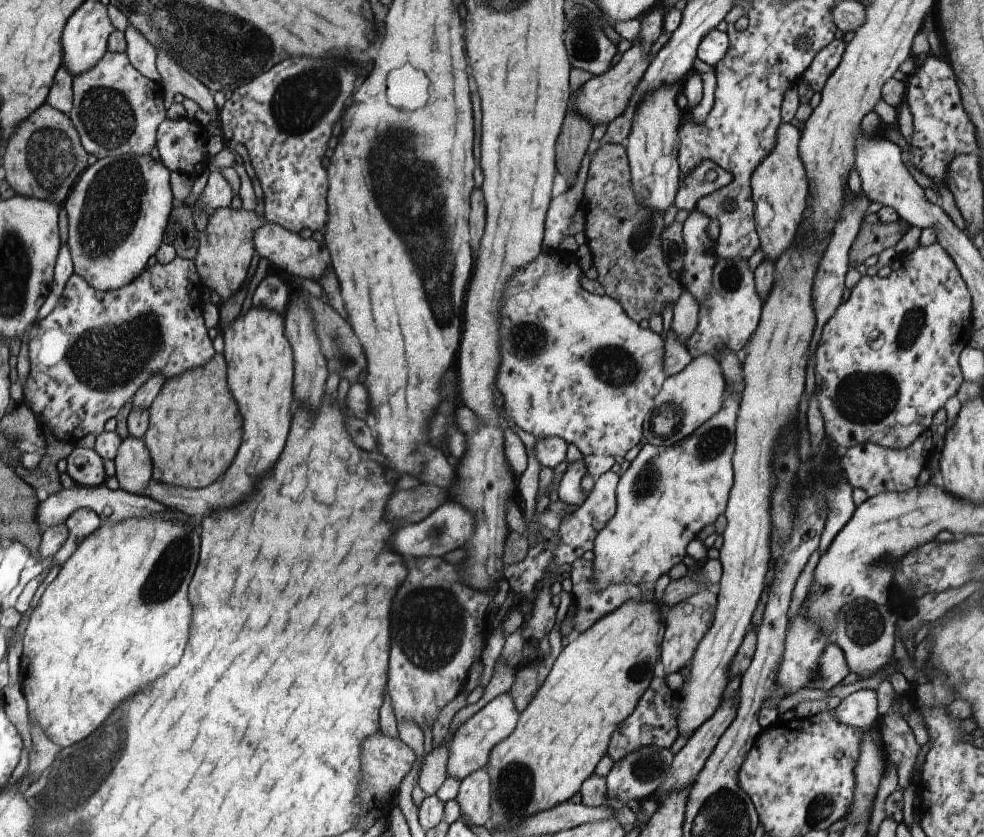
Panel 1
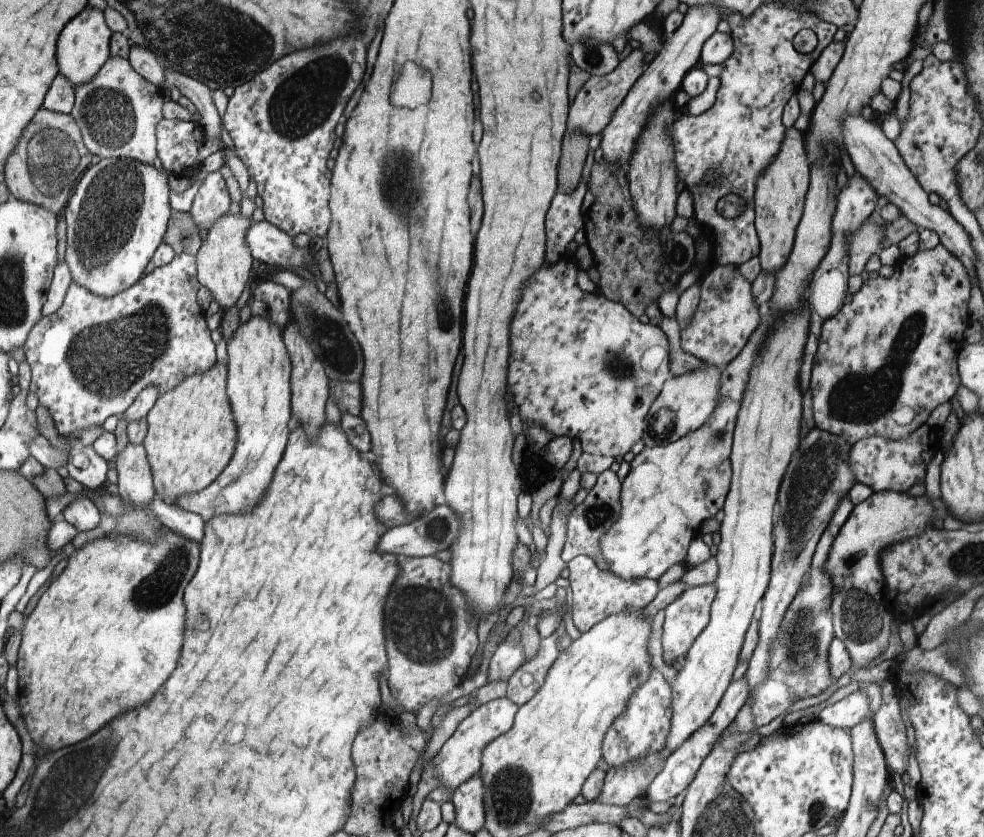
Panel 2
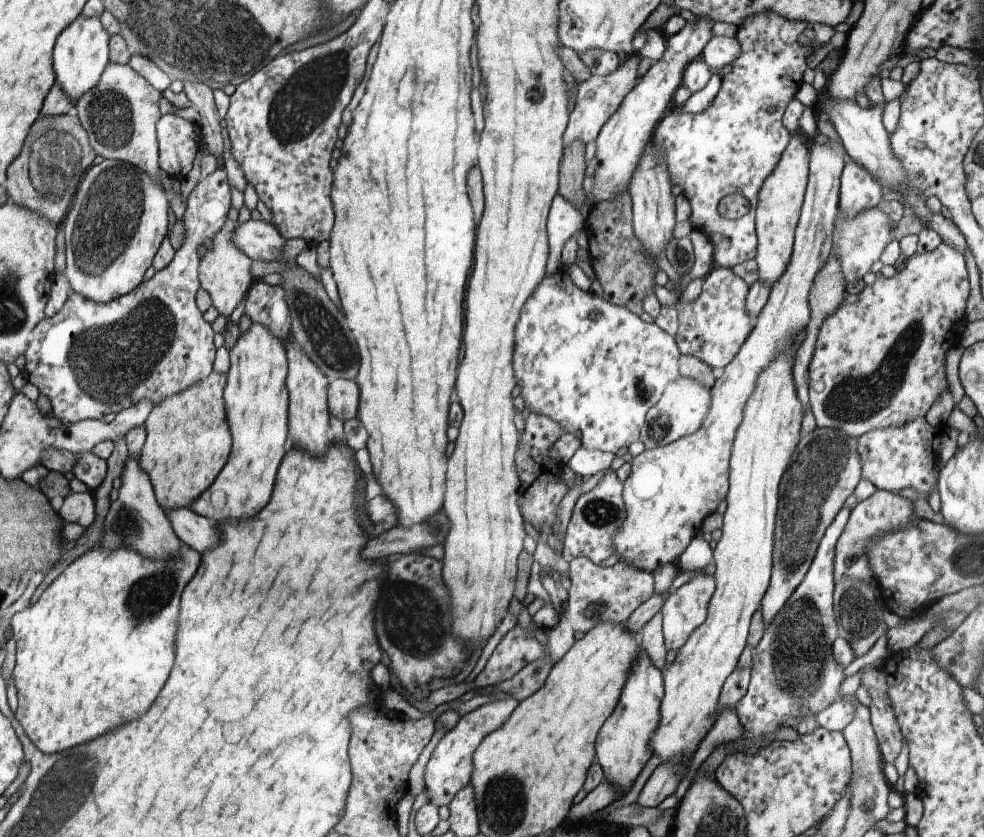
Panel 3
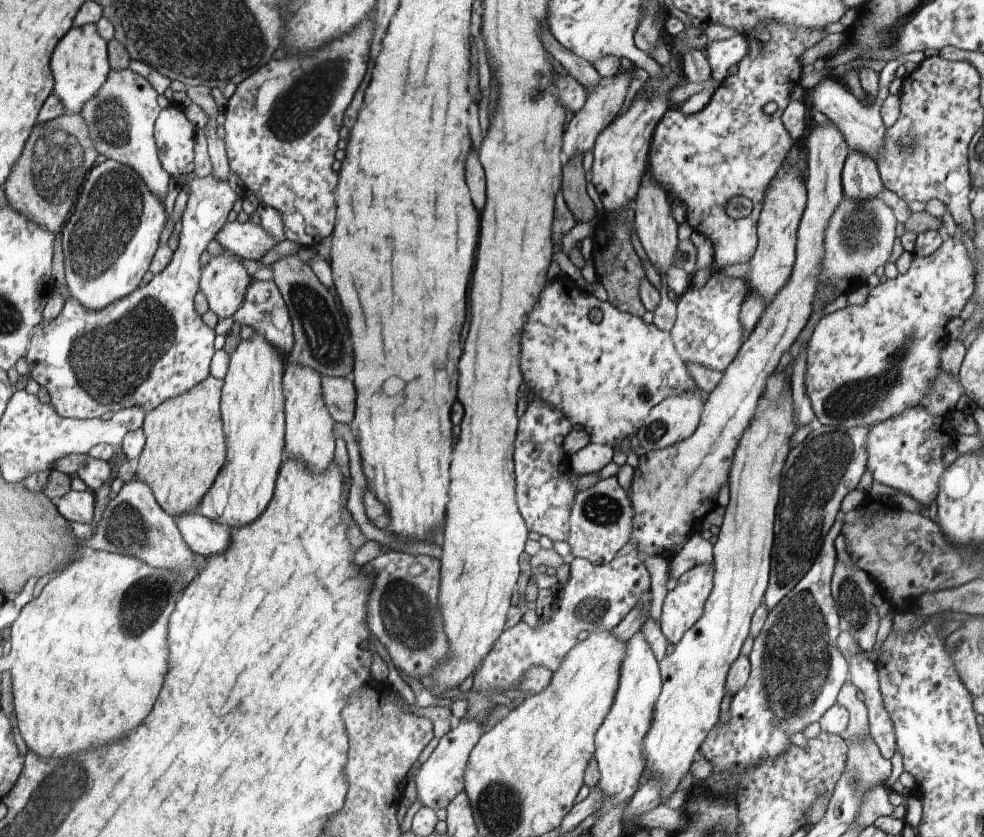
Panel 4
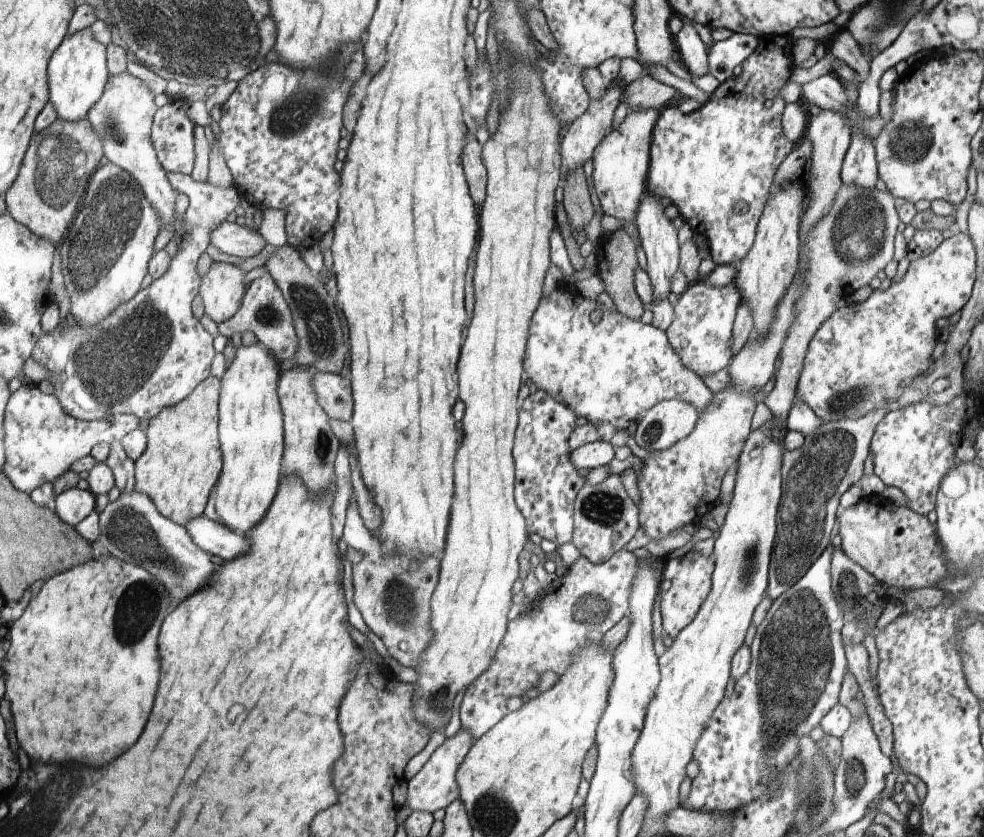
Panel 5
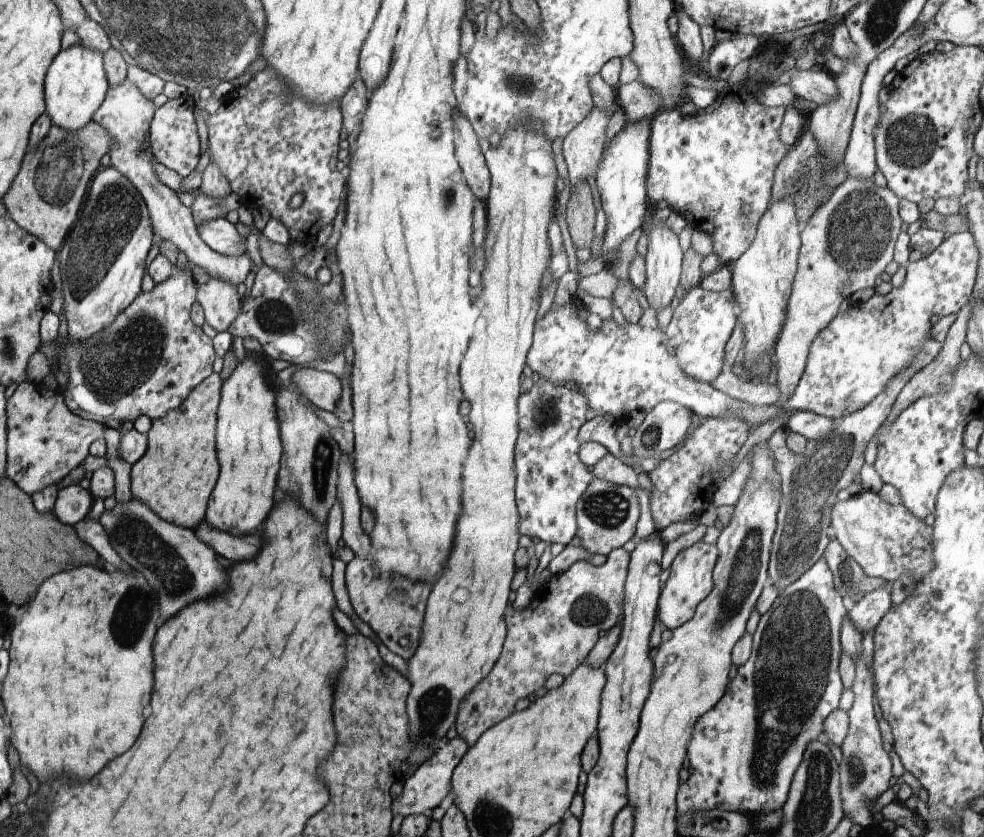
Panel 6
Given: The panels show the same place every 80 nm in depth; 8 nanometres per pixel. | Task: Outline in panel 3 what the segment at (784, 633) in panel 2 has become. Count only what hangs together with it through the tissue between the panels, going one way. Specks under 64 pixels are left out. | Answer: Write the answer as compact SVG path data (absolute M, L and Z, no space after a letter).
M843 506L840 509L840 512L836 515L834 522L830 523L830 526L825 530L824 536L822 540L820 540L819 545L817 546L812 564L804 577L804 580L800 583L800 586L795 590L795 593L789 598L789 601L783 606L783 609L774 617L774 620L766 627L766 630L763 632L762 640L758 643L756 650L756 656L753 658L752 662L752 673L751 679L749 680L749 687L746 693L746 696L742 697L740 703L737 705L736 711L739 721L741 722L744 730L746 730L746 734L744 737L740 739L746 739L748 742L748 746L750 749L747 752L742 753L751 753L752 751L757 751L766 745L769 745L772 742L772 734L773 731L778 728L778 726L791 726L796 728L799 720L810 713L814 713L817 715L823 708L826 708L828 705L831 705L836 698L838 698L838 691L840 688L840 684L844 680L844 667L835 661L833 657L832 645L833 642L838 637L838 629L837 629L837 620L834 614L833 609L833 592L835 591L835 578L834 578L834 568L833 568L833 560L835 555L835 544L838 540L838 537L842 534L844 527L849 519L849 514L851 510L848 506Z

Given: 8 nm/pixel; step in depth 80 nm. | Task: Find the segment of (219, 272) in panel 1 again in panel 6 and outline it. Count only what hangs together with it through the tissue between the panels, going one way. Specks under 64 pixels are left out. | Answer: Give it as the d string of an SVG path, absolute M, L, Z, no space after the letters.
M210 277L208 282L198 287L198 302L202 305L205 322L208 322L217 332L226 331L229 324L241 311L242 298L238 295L238 287L220 277Z

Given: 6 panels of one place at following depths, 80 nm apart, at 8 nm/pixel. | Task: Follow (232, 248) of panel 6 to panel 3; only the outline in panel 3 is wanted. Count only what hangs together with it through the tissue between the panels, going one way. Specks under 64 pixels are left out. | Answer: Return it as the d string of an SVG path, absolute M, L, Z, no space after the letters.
M264 220L240 223L233 236L237 247L252 260L281 260L286 238L272 223Z

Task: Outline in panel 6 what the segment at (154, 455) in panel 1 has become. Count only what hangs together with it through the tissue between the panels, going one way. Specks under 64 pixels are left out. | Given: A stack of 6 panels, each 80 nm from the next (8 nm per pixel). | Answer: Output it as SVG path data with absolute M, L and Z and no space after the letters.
M212 373L205 378L189 398L177 409L166 413L164 417L151 419L151 428L147 435L146 452L133 464L131 470L131 491L134 497L145 502L161 519L176 526L192 529L202 524L205 512L212 500L213 490L219 477L217 442L214 434L217 431L217 410L220 400L220 376Z

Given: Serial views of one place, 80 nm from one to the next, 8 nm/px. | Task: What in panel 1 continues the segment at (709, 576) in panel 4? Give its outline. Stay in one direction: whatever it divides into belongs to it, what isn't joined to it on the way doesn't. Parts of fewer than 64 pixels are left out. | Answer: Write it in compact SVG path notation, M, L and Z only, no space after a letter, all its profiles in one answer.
M706 588L698 591L698 594L688 597L684 602L670 608L665 618L666 626L661 642L661 664L666 675L678 673L683 667L688 667L694 651L698 648L700 641L712 628L717 605L717 596Z

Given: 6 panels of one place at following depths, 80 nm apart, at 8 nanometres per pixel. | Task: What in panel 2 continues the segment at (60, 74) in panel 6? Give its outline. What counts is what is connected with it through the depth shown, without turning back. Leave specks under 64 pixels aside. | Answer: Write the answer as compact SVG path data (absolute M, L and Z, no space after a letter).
M86 6L61 33L62 38L57 42L57 65L60 67L60 73L74 88L85 85L97 76L102 65L112 56L110 42L113 29L105 21L103 10Z

